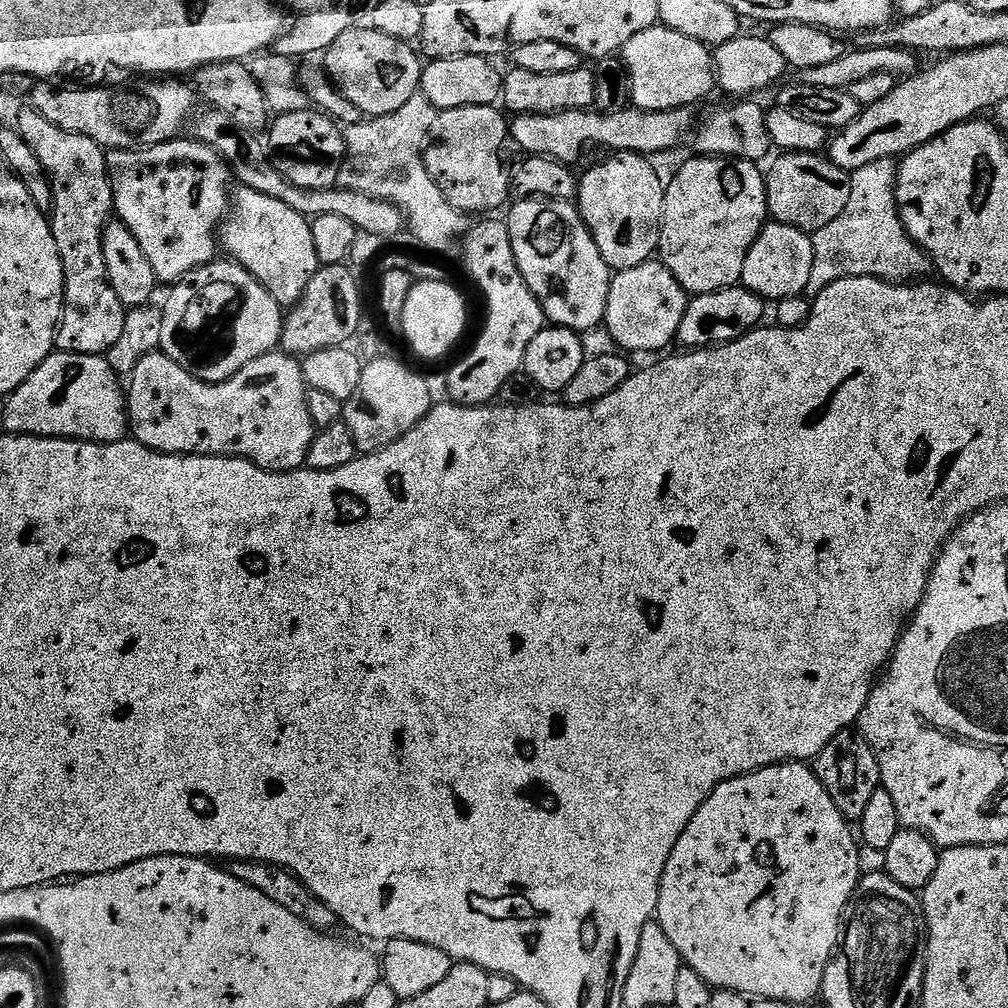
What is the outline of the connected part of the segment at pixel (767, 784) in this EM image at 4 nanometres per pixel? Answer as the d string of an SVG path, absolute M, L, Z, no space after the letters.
M807 763L771 764L757 772L735 776L719 784L710 798L702 802L698 814L690 818L690 826L682 830L682 838L678 838L674 850L670 850L670 862L666 862L666 870L662 874L655 923L666 930L666 938L674 942L674 950L678 950L681 961L687 967L698 970L698 974L702 974L702 978L713 990L741 992L747 996L761 996L763 1000L781 1000L790 1006L808 1004L815 996L817 999L821 995L824 975L838 951L842 925L852 897L856 895L856 887L860 885L860 849L853 825L842 814L842 810L838 810L834 798L830 798L826 786L822 786L815 771Z

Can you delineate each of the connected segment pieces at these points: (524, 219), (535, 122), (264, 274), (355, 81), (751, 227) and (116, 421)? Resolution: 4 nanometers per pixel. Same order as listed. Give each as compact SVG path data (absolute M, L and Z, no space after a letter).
M520 198L515 202L506 215L514 258L526 286L540 299L547 323L581 334L601 327L614 272L602 258L579 207L571 200Z
M635 106L623 108L621 112L602 112L579 108L578 110L566 110L565 112L529 112L520 114L511 121L510 136L513 141L520 143L520 148L528 156L548 156L552 160L560 160L569 166L575 165L576 152L588 148L593 144L596 148L612 148L613 153L617 152L638 152L642 156L656 158L659 152L668 152L676 148L684 139L689 139L696 117L691 107L675 108L669 112L647 112Z
M240 186L235 189L234 199L230 204L230 211L222 225L218 240L229 257L235 263L242 265L245 270L252 273L272 297L279 302L281 309L288 310L300 303L304 292L308 288L309 280L320 271L322 265L318 258L318 250L314 250L314 234L308 217L298 214L298 210L290 210L286 202L278 198L270 198L266 194L258 194L258 190Z
M357 26L338 38L323 53L323 67L340 93L364 112L365 117L394 114L420 92L422 60L411 43L390 38L371 26Z
M693 155L693 160L688 160L676 172L676 177L671 181L667 181L664 190L664 220L660 224L660 246L658 249L659 259L670 270L670 274L674 274L674 278L684 291L692 296L701 296L702 294L710 294L717 292L723 288L735 288L740 284L742 278L742 266L746 266L746 254L750 250L750 246L754 246L754 242L758 238L758 234L764 228L768 215L768 186L766 176L763 171L759 172L757 165L750 160L728 160L724 156L701 156Z
M53 351L47 356L18 386L18 390L7 397L3 405L6 418L2 421L5 433L18 436L58 436L62 440L87 440L90 444L113 444L129 435L128 401L126 388L121 377L108 365L104 356L87 356L86 354L70 354L69 352Z

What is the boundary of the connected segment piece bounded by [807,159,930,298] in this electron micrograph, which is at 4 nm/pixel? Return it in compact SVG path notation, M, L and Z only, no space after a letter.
M895 159L870 162L870 166L862 166L851 173L850 202L846 202L846 210L830 222L830 226L822 226L812 236L814 246L814 270L810 270L810 282L807 295L815 298L826 286L838 282L842 278L869 276L879 280L888 280L892 284L916 282L930 272L928 255L908 237L904 223L900 220L900 211L896 209L896 174L898 164Z

